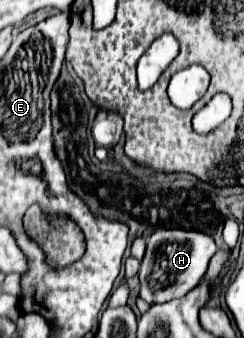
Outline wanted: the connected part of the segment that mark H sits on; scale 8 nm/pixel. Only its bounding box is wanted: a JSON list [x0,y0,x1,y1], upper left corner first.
[139,230,217,304]

